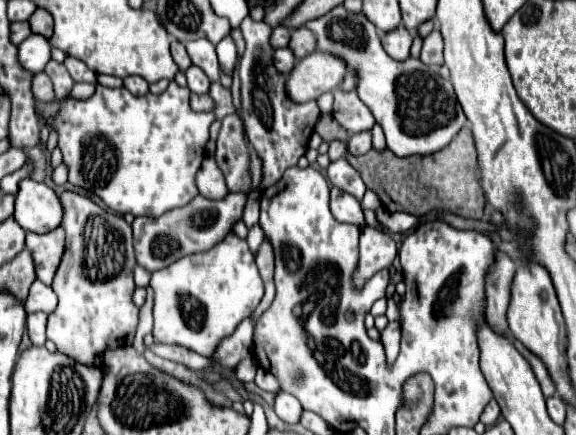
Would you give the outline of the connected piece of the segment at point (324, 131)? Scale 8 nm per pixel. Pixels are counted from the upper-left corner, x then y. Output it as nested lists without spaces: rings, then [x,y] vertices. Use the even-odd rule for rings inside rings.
[[[320,115],[314,131],[316,131],[324,141],[328,141],[328,143],[330,143],[332,139],[344,139],[344,141],[348,141],[346,129],[342,129],[342,127],[336,123],[336,119],[330,117],[330,115]]]

